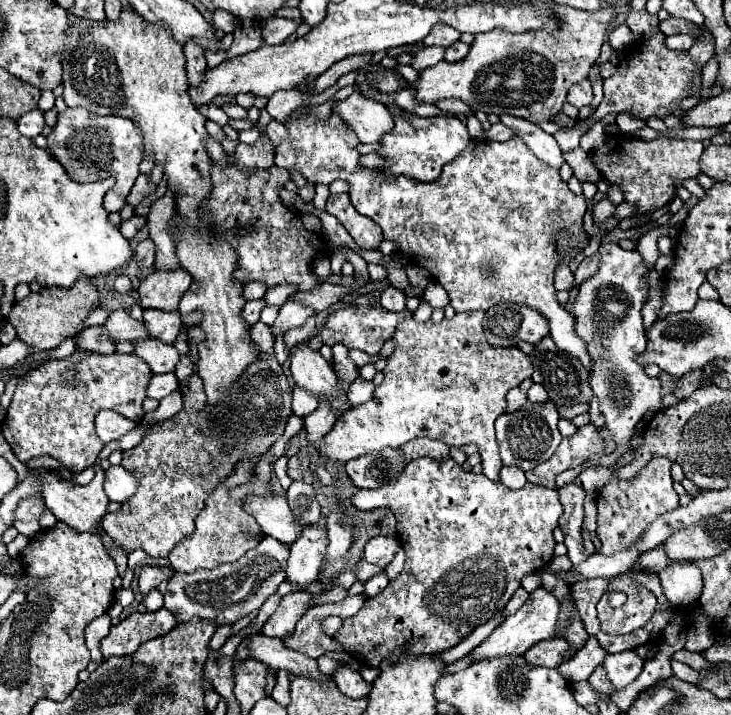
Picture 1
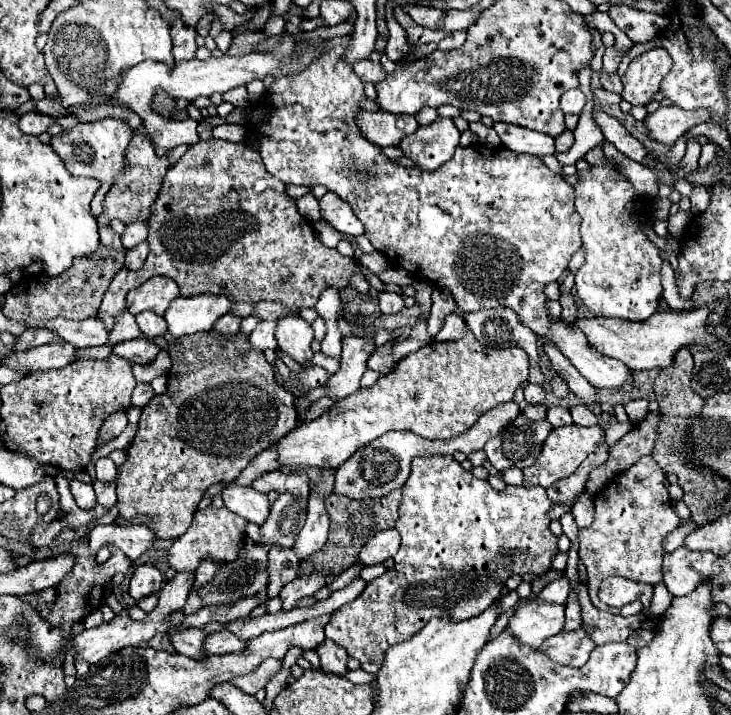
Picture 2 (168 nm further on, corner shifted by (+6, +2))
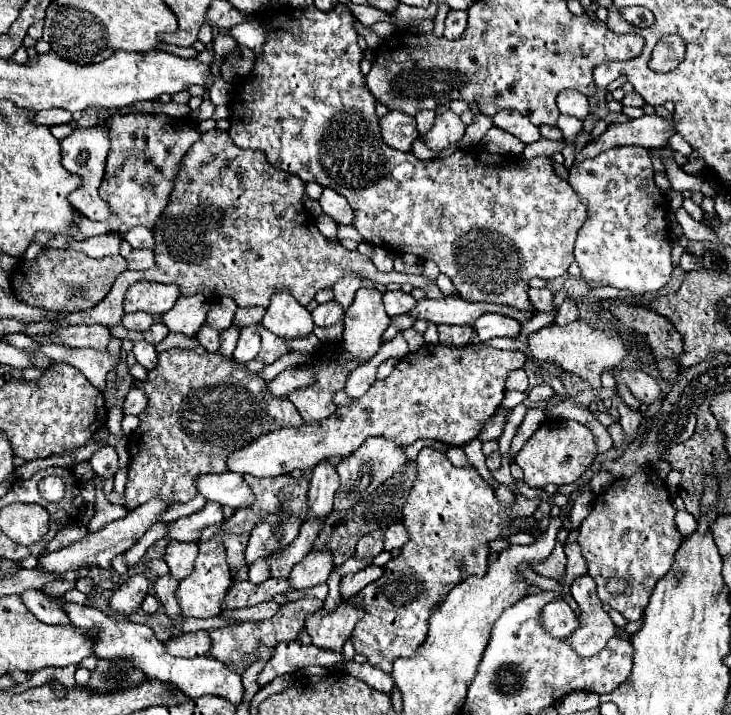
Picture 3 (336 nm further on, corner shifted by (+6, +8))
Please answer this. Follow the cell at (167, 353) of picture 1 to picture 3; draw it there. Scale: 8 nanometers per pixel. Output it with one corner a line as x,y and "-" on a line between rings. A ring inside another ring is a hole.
137,341
133,345
133,355
137,359
139,365
143,365
145,369
153,369
157,365
157,353
155,353
155,347
147,341

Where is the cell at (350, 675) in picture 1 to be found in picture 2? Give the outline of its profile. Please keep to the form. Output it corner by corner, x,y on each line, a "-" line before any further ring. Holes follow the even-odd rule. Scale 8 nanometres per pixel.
325,641
319,649
317,649
319,657
321,657
321,669
327,673
335,673
335,675
347,675
347,651
339,645
335,645
333,641

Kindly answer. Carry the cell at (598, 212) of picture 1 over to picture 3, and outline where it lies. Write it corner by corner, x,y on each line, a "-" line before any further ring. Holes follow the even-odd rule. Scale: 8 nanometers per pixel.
615,147
599,153
569,169
569,185
581,195
589,207
589,219
579,229
575,241
575,261
581,267
585,281
601,281
605,285
627,289
635,297
645,293
655,293
669,283
673,273
671,263
671,241
667,231
667,211
665,195
653,181
653,165
649,151
643,147

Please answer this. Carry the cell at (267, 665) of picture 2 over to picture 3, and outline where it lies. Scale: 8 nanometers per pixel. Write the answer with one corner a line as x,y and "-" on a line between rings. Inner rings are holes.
285,641
277,645
273,657
261,671
257,683
263,687
271,683
275,677
285,675
285,673
295,673
303,667
309,665
321,665
321,667
333,667
337,663
343,663
343,653
341,651
331,651
331,649
319,649
315,645
301,645
297,641

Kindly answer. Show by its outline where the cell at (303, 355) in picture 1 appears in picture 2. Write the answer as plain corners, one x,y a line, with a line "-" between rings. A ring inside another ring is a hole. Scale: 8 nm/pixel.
299,315
283,317
277,321
275,337
281,351
285,351
291,359
295,359
301,367
311,367
311,357
313,357
311,325
307,325

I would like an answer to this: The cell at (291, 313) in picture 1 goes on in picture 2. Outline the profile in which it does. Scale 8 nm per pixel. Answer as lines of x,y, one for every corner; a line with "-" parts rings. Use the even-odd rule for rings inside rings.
261,321
255,327
255,331
249,335
251,347
255,347
259,351
277,349
277,343
275,343
275,327
277,327
277,321

